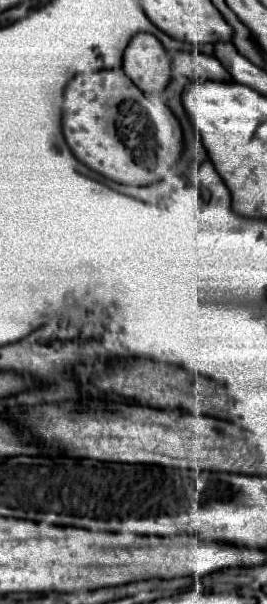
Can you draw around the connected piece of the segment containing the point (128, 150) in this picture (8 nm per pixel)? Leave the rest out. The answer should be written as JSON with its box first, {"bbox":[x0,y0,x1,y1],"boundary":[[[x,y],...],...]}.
{"bbox":[63,69,183,187],"boundary":[[[121,69],[79,73],[65,89],[63,103],[63,135],[73,155],[89,169],[103,177],[145,187],[161,181],[165,171],[171,171],[183,151],[183,143],[169,141],[171,129],[159,129],[147,109],[147,97]]]}

